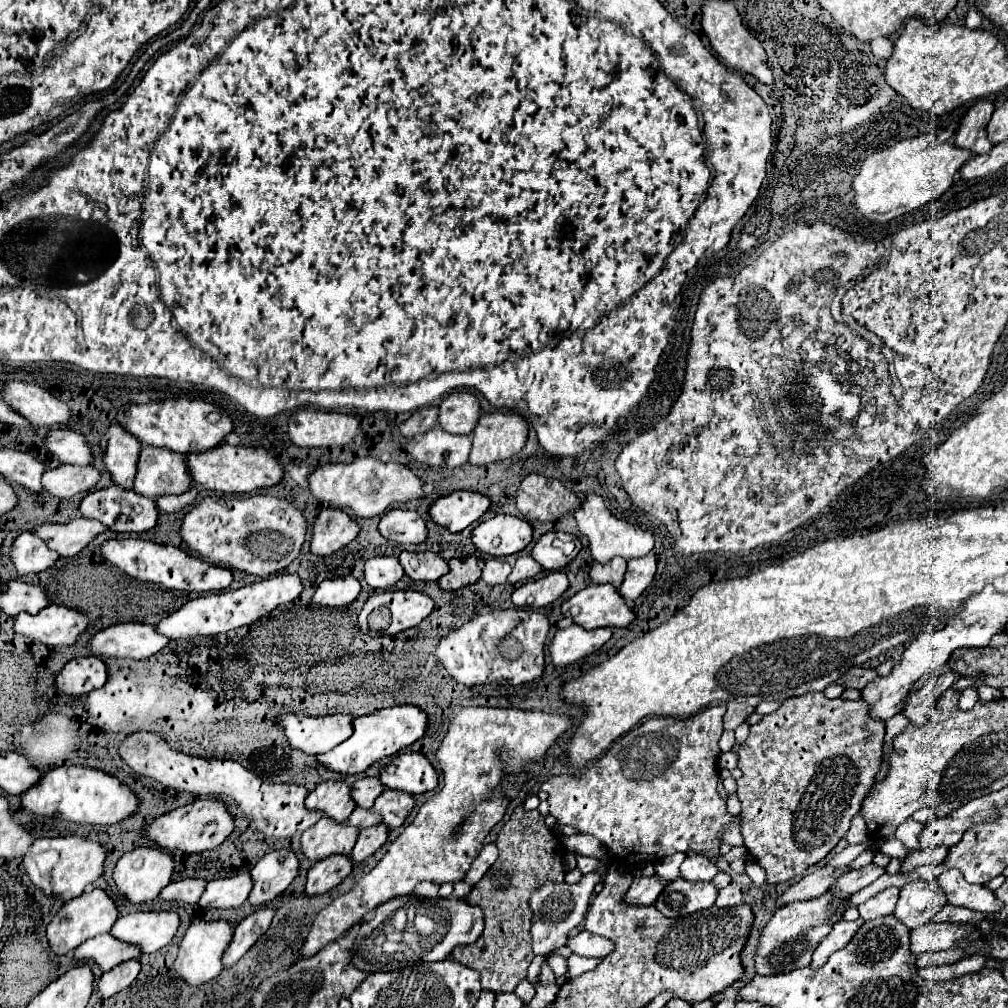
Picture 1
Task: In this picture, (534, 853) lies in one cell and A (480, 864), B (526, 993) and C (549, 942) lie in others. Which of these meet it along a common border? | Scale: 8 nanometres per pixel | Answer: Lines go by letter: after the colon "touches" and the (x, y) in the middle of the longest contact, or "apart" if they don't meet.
A: touches (490, 866)
B: touches (519, 983)
C: touches (532, 911)

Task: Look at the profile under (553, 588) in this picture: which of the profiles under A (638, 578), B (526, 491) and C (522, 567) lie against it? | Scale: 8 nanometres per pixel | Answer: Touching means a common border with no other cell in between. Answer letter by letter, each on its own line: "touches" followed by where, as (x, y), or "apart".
A: apart
B: apart
C: touches (529, 579)

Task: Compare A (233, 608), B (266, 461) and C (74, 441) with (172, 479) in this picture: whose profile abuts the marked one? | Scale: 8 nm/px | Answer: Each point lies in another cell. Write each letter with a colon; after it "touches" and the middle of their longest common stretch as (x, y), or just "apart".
A: apart
B: touches (190, 472)
C: apart

